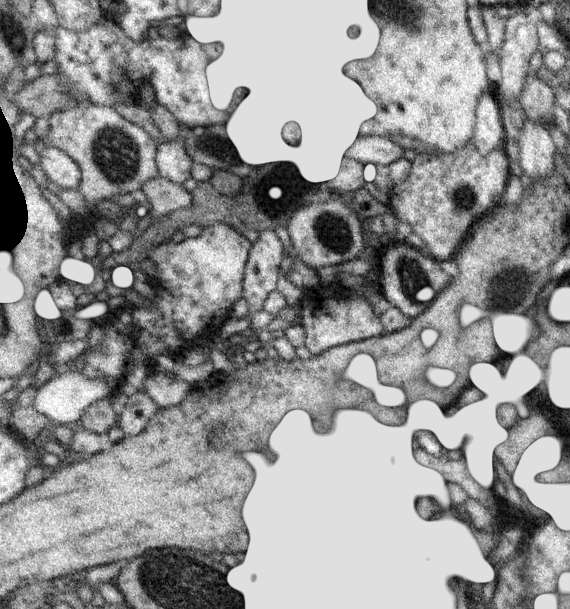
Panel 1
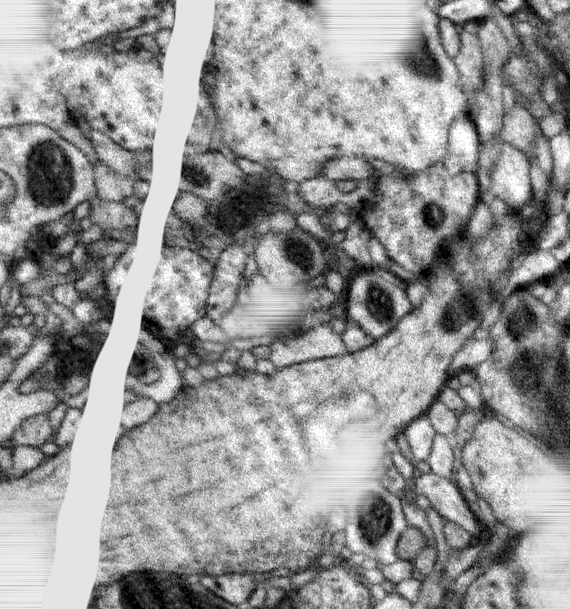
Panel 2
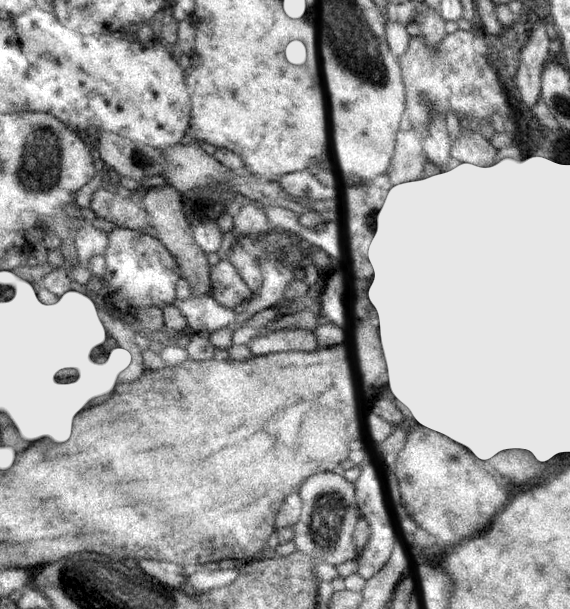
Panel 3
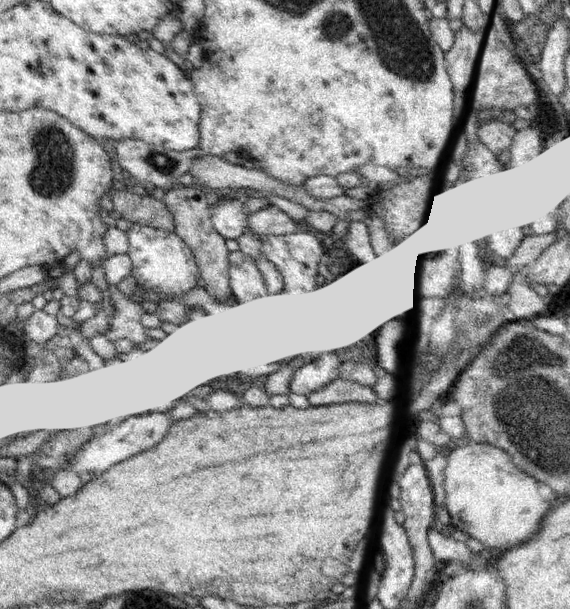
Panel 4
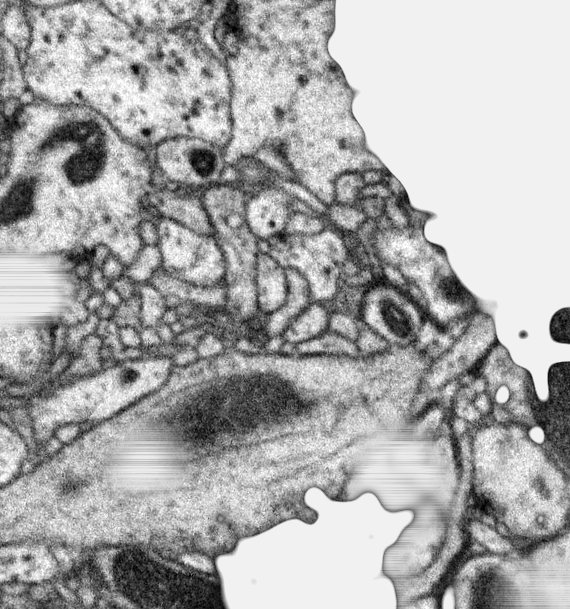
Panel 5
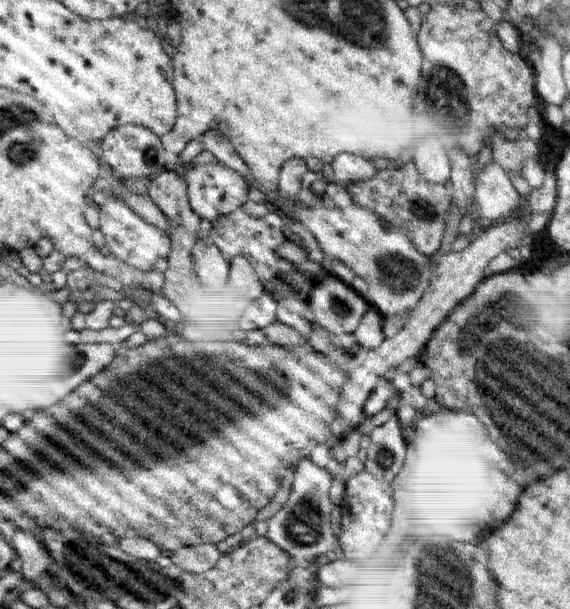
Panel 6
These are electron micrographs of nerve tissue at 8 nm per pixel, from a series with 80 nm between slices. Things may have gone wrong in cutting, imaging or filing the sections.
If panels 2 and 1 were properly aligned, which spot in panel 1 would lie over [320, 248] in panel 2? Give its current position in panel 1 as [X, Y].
[355, 230]

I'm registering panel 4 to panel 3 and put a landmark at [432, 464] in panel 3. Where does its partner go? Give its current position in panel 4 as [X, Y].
[478, 476]

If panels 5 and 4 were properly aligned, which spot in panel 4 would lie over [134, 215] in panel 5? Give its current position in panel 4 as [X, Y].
[101, 223]

